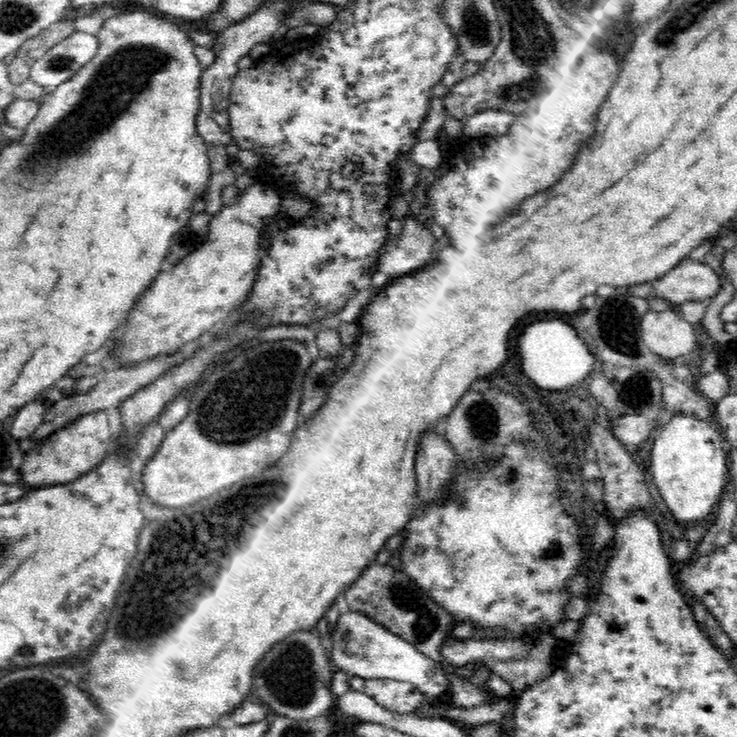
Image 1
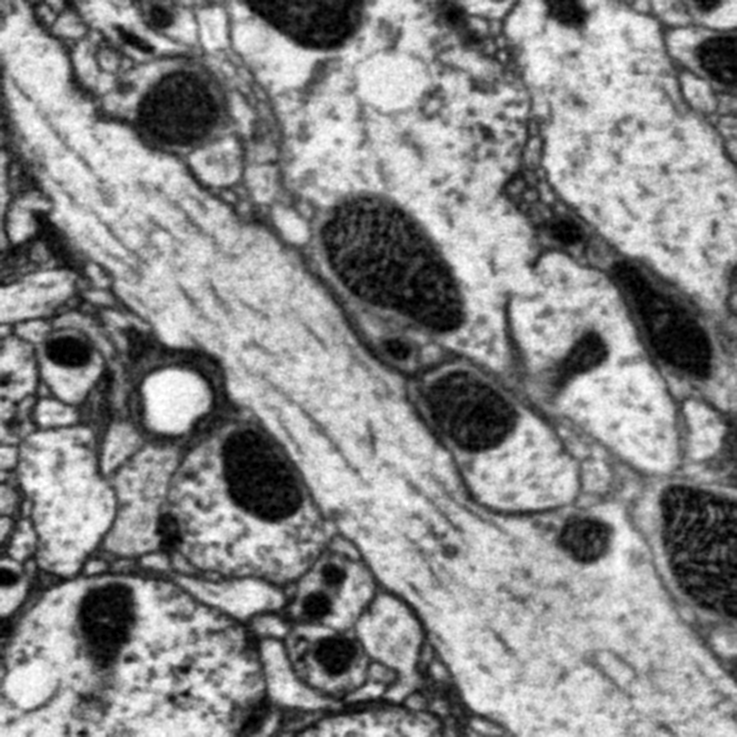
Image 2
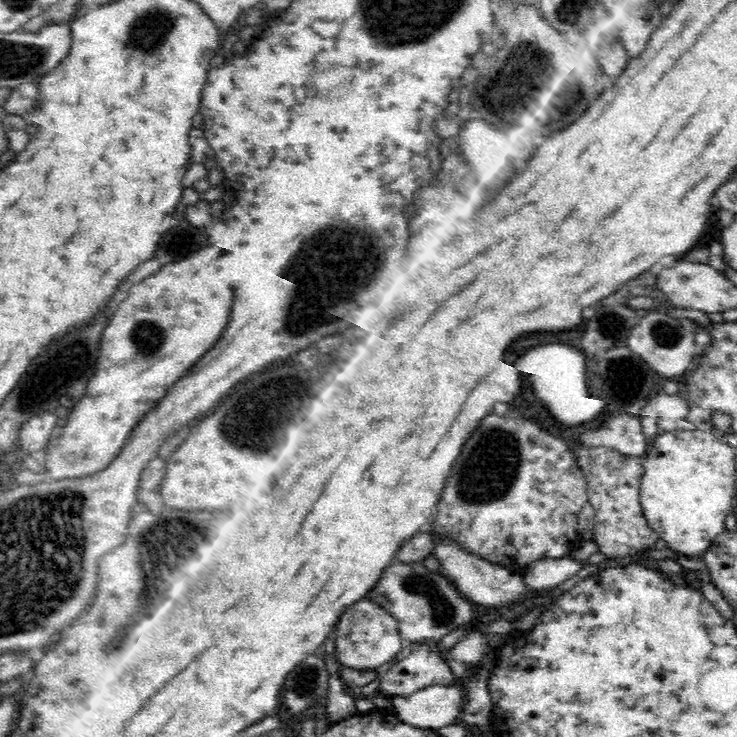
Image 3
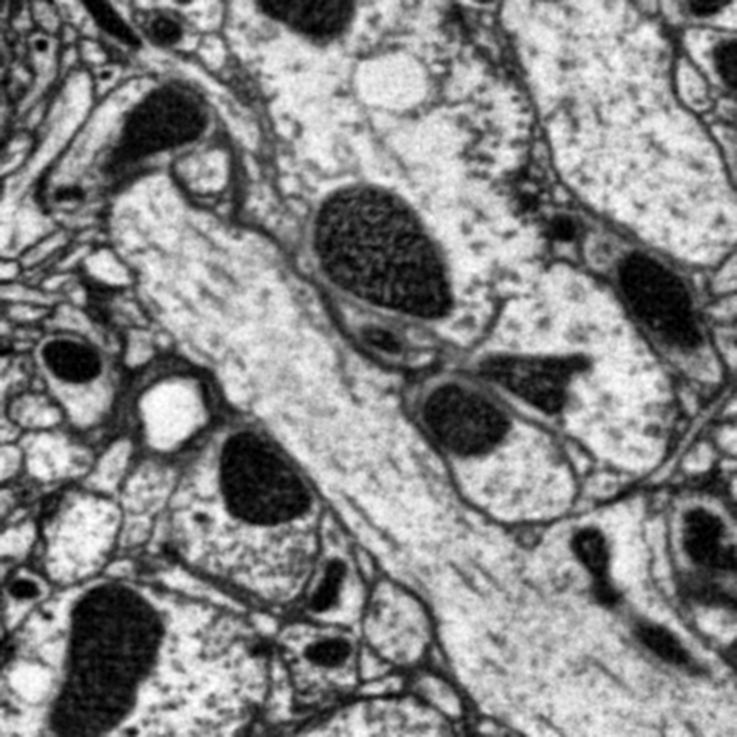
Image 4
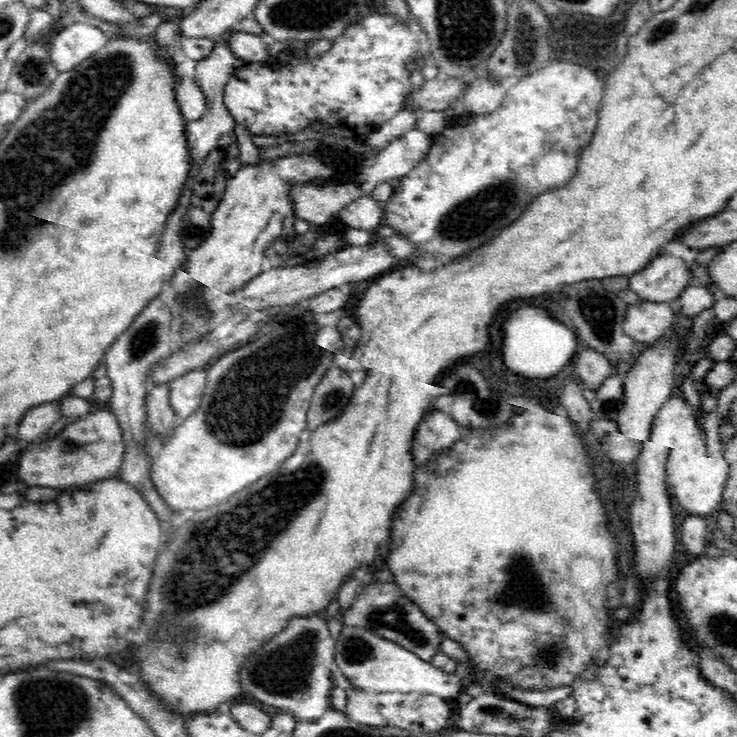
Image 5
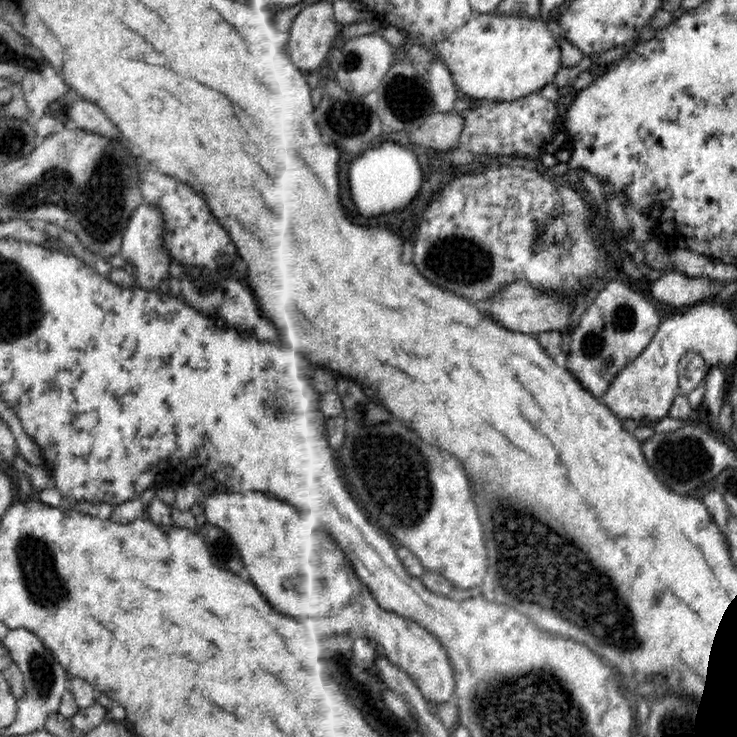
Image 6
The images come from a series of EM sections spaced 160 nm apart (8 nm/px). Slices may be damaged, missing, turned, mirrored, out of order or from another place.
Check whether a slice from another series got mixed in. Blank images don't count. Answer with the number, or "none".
none

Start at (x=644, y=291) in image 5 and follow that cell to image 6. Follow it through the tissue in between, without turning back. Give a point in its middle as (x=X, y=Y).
(x=314, y=28)

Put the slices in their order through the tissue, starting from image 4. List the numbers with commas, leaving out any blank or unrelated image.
4, 2, 3, 6, 1, 5

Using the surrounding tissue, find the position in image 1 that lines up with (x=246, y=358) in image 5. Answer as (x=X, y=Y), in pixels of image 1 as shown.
(x=231, y=359)

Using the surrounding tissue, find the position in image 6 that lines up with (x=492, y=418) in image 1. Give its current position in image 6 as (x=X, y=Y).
(x=430, y=248)

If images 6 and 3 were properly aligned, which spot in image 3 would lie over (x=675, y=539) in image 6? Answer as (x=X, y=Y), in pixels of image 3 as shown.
(x=225, y=686)

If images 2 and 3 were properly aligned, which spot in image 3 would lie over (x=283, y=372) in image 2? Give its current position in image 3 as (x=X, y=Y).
(x=465, y=372)

